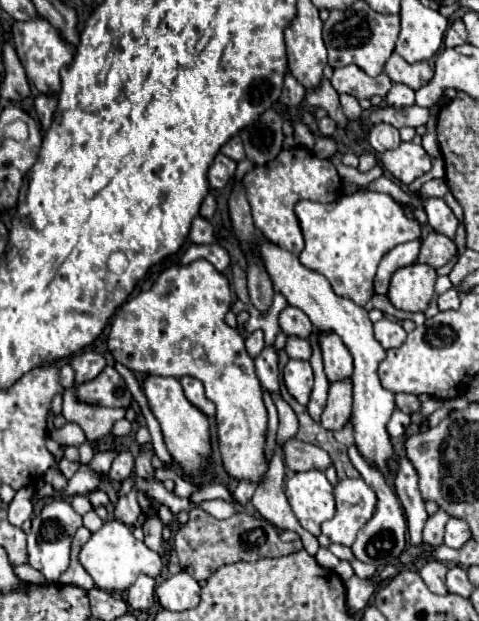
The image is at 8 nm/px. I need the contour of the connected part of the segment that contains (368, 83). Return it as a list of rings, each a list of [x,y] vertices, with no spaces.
[[[354,64],[344,66],[344,68],[336,68],[330,82],[340,94],[350,94],[356,98],[386,96],[392,86],[390,78],[384,72],[378,74],[376,78],[372,78],[362,68],[354,66]]]

